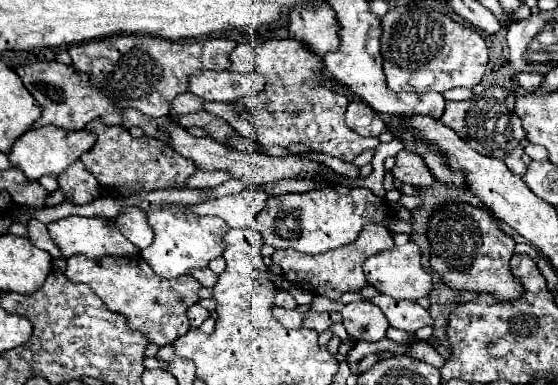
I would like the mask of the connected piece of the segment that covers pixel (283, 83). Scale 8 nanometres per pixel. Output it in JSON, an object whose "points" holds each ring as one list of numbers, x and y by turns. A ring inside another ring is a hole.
{"points":[[267,40,255,46,257,74,265,76,265,88,249,98,241,98,233,104,245,108,257,128,259,144,263,146,307,146,313,152,321,152,343,162,353,162,367,148,377,148,379,138,365,138,345,126,345,110,349,100,335,94,329,88,317,84,317,74,323,72,323,60,313,56,297,40]]}

